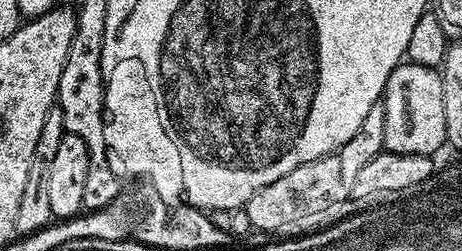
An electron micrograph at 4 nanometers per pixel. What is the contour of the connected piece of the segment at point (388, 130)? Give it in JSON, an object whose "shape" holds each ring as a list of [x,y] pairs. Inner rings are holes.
{"shape":[[[409,62],[399,64],[388,78],[380,103],[384,114],[380,127],[385,151],[430,156],[446,144],[444,86],[439,69]]]}

